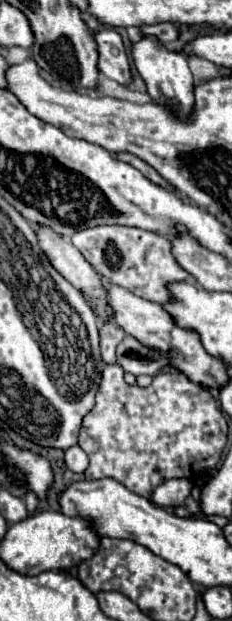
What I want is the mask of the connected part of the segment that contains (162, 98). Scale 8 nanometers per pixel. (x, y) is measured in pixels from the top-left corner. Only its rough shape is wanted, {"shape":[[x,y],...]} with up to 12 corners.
{"shape":[[154,35],[132,43],[150,97],[182,117],[194,77],[182,53]]}

